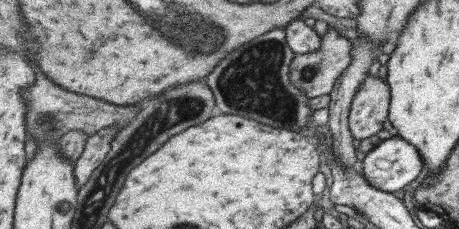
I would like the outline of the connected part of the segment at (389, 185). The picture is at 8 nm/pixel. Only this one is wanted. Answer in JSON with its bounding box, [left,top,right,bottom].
[363,134,423,193]

